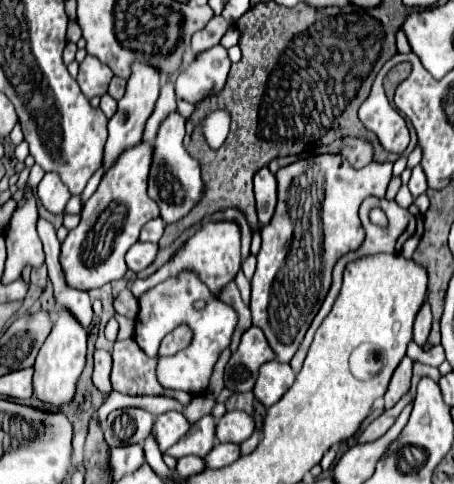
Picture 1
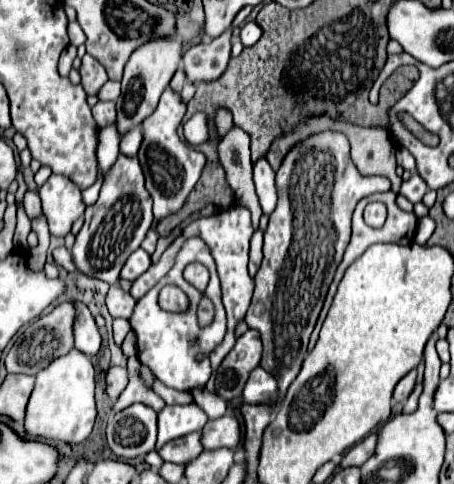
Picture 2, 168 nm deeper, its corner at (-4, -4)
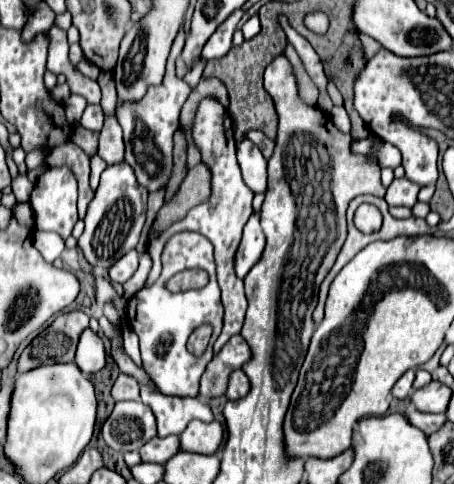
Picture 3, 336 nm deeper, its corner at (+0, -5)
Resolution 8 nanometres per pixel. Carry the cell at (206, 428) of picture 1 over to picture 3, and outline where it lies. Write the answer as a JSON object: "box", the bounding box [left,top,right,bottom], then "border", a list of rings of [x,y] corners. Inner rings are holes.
{"box":[140,435,180,465],"border":[[[176,435],[170,437],[154,437],[150,439],[142,449],[140,449],[140,457],[142,461],[154,461],[164,465],[168,461],[168,457],[176,455],[176,451],[180,449],[180,441]]]}

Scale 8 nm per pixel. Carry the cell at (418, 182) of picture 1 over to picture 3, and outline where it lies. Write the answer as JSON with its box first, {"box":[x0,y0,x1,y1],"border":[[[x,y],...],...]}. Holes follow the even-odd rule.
{"box":[386,177,420,207],"border":[[[406,177],[402,179],[394,179],[392,185],[386,191],[386,203],[388,205],[404,205],[404,207],[414,207],[416,203],[416,195],[418,195],[420,187],[414,185],[412,181],[408,181]]]}

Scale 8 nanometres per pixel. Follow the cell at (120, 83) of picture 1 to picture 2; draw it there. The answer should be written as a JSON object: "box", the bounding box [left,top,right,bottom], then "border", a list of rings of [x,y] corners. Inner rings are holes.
{"box":[98,80,120,100],"border":[[[114,80],[106,82],[98,92],[100,100],[118,100],[118,96],[120,96],[120,82],[114,82]]]}

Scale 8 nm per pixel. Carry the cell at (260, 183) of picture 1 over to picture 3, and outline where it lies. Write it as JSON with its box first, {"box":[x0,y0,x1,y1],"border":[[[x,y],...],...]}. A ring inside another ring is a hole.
{"box":[236,139,266,193],"border":[[[242,139],[236,143],[236,159],[242,171],[244,183],[248,183],[248,187],[254,193],[264,193],[266,191],[266,159],[262,157],[260,149],[252,141]]]}

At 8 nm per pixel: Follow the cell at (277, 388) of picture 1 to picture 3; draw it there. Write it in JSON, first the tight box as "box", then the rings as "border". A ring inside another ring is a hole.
{"box":[226,369,250,401],"border":[[[236,369],[236,371],[232,371],[232,373],[230,373],[230,379],[228,379],[228,389],[226,389],[226,397],[228,397],[230,401],[240,399],[240,397],[244,397],[244,395],[246,395],[248,387],[250,387],[248,377],[246,377],[240,369]]]}

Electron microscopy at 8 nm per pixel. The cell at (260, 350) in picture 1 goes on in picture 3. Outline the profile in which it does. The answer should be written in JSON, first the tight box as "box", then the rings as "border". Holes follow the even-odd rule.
{"box":[200,335,250,399],"border":[[[240,335],[230,337],[222,351],[214,355],[214,359],[206,365],[206,371],[200,379],[200,395],[204,395],[206,399],[224,395],[228,375],[234,369],[240,369],[242,363],[246,363],[248,359],[250,359],[248,343]]]}

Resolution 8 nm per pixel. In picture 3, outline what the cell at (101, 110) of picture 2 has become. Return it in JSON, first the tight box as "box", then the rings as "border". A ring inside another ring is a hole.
{"box":[80,105,104,131],"border":[[[88,105],[82,119],[80,119],[80,125],[88,131],[100,131],[102,129],[102,121],[104,121],[104,113],[102,113],[102,107],[100,105]]]}

